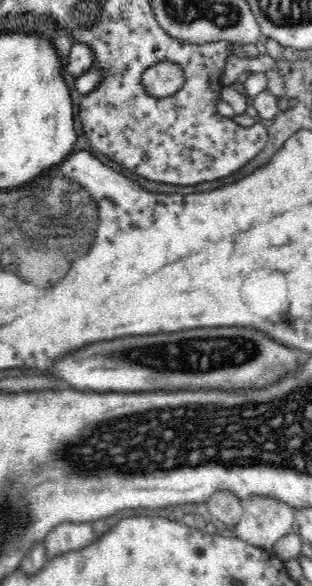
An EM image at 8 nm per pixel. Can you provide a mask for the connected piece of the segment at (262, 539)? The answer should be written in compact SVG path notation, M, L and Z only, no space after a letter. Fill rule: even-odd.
M248 496L241 504L243 513L235 524L235 533L252 546L272 550L274 542L286 536L294 526L294 511L282 500Z

